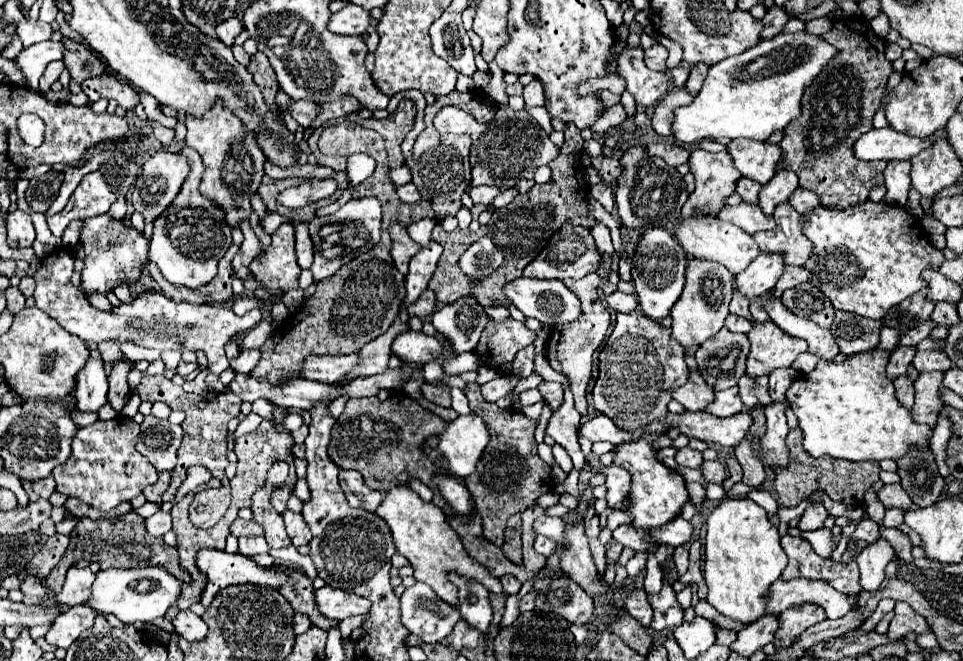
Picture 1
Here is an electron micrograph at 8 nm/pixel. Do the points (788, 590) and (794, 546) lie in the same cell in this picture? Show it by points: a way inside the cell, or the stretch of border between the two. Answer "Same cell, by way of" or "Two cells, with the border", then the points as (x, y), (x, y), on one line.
Two cells, with the border (781, 578), (786, 581), (800, 577), (823, 579), (842, 593), (854, 596)

